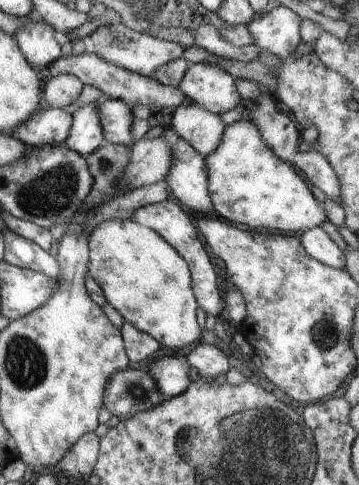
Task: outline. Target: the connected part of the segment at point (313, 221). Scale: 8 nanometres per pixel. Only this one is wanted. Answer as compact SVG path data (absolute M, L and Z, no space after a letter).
M245 118L225 127L219 146L205 157L210 199L215 215L230 223L242 223L255 231L296 233L328 220L310 186L295 167L282 161L264 143L260 130Z

